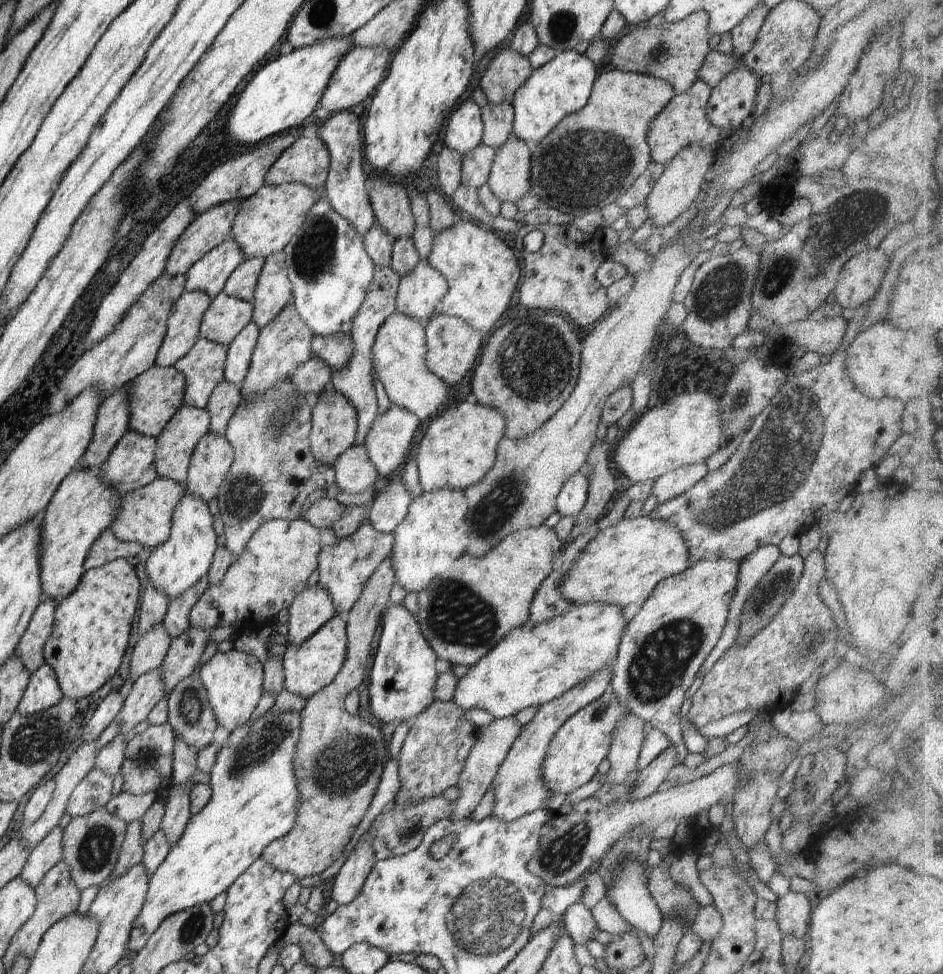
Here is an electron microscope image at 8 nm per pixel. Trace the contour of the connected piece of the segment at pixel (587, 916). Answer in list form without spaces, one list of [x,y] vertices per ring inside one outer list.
[[[576,902],[570,906],[564,915],[565,930],[575,944],[586,946],[589,941],[596,940],[596,935],[600,931],[592,912],[586,909],[582,902]]]

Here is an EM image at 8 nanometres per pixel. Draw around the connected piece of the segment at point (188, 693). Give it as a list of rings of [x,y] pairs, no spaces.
[[[191,675],[184,678],[182,682],[178,682],[178,686],[166,698],[168,704],[167,723],[172,726],[175,736],[182,738],[182,742],[186,746],[194,748],[194,752],[200,752],[202,748],[210,746],[213,743],[214,730],[219,725],[216,722],[212,708],[210,708],[206,688],[204,688],[199,676]]]

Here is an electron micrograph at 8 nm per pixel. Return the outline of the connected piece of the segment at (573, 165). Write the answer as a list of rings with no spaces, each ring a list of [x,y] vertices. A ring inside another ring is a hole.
[[[615,69],[599,75],[594,82],[588,104],[582,110],[558,122],[542,142],[527,143],[532,158],[530,193],[539,196],[542,204],[552,206],[560,213],[572,214],[572,217],[601,212],[606,206],[617,202],[624,191],[636,182],[636,178],[651,162],[651,151],[646,141],[650,122],[676,96],[674,86],[648,74],[621,72]]]

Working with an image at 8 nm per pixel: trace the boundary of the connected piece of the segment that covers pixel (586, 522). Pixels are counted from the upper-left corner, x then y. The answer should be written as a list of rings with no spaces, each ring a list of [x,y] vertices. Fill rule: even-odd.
[[[607,439],[604,442],[594,442],[588,460],[586,460],[586,463],[592,467],[592,474],[588,478],[590,484],[588,500],[582,512],[574,517],[570,541],[580,538],[587,526],[597,524],[615,500],[616,480],[608,467],[608,452],[610,452],[610,444]]]

